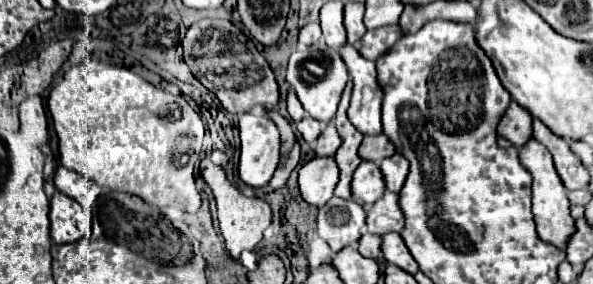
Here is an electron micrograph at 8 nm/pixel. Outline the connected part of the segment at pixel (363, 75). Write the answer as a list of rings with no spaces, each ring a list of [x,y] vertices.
[[[349,43],[343,45],[343,49],[339,49],[339,55],[349,67],[349,75],[353,79],[353,97],[347,111],[349,121],[363,135],[379,135],[383,91],[377,85],[375,63],[361,57],[361,53]]]

